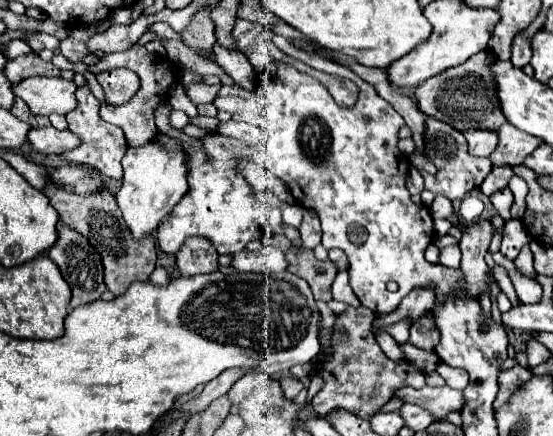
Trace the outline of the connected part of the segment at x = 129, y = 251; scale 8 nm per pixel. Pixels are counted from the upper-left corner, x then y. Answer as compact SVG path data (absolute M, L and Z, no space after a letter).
M45 186L43 192L49 196L51 204L61 216L61 222L89 240L89 244L101 254L105 268L105 284L117 296L123 294L133 282L149 280L149 274L155 268L155 238L147 234L145 238L133 238L125 220L121 218L119 206L115 204L113 194L103 188L95 194L73 194L59 186Z

